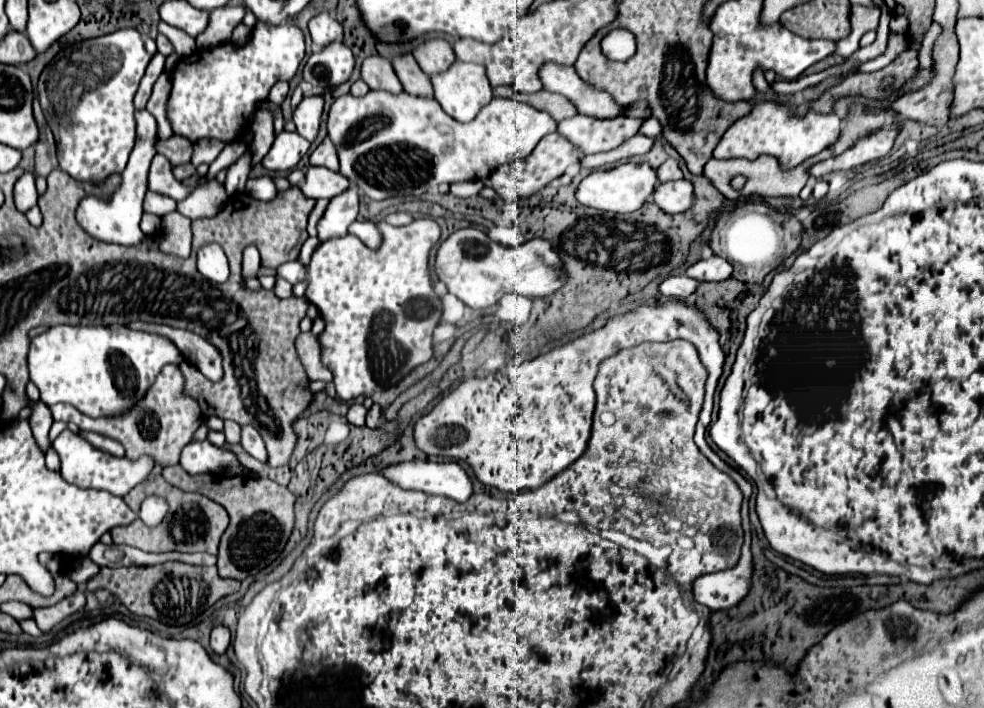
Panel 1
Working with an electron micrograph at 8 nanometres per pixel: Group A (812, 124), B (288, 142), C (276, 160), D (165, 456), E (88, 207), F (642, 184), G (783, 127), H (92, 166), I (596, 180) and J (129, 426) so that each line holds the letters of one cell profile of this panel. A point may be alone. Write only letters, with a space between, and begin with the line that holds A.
A G
B C
D J
E
F I
H

